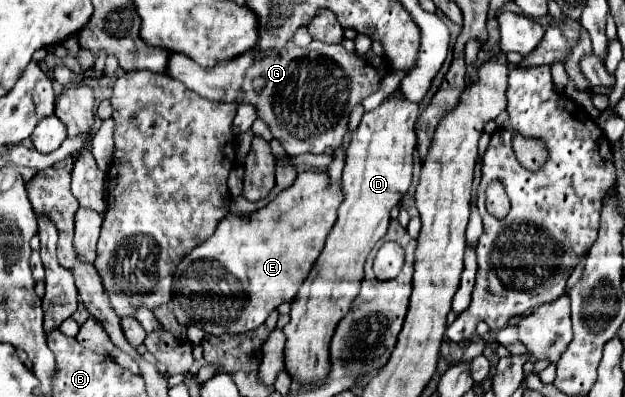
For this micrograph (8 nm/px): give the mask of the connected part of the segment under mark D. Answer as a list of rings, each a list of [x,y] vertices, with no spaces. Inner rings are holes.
[[[391,95],[377,109],[367,111],[363,115],[361,125],[351,135],[351,143],[347,147],[347,159],[343,169],[343,193],[345,199],[339,207],[339,219],[331,229],[331,235],[325,241],[325,247],[309,271],[309,277],[301,285],[297,301],[291,303],[291,321],[283,327],[285,333],[285,367],[291,377],[297,381],[323,381],[325,373],[329,373],[329,337],[333,337],[333,329],[341,315],[349,311],[351,301],[357,297],[361,281],[363,281],[363,265],[367,253],[373,245],[385,235],[389,227],[389,213],[393,205],[401,201],[411,185],[413,175],[413,153],[417,145],[415,137],[415,121],[419,117],[419,105],[411,103],[403,97]]]

